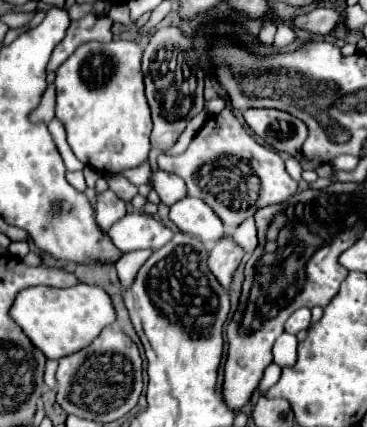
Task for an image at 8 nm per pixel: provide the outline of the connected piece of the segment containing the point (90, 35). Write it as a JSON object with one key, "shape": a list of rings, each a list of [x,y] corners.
{"shape":[[[84,16],[80,22],[72,22],[66,38],[54,48],[52,58],[48,62],[48,70],[56,70],[72,52],[86,42],[110,42],[112,40],[112,20],[106,16]]]}

